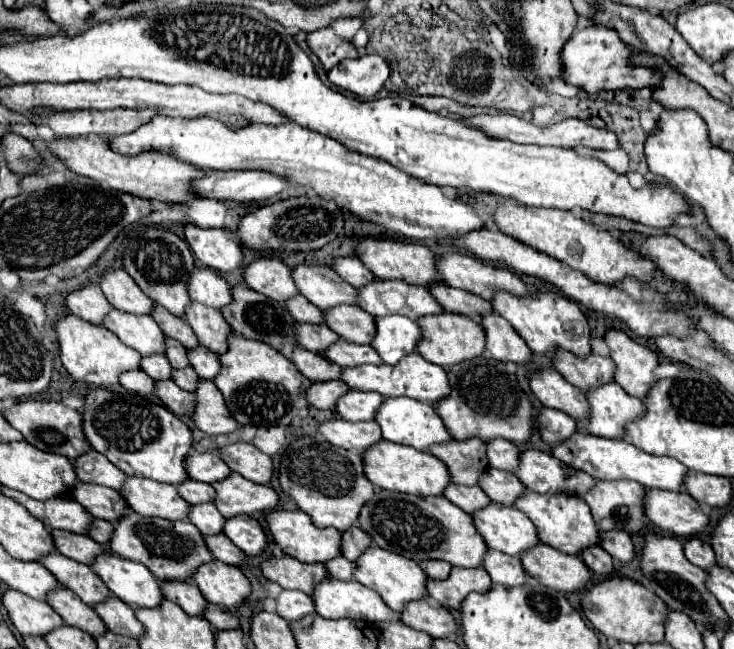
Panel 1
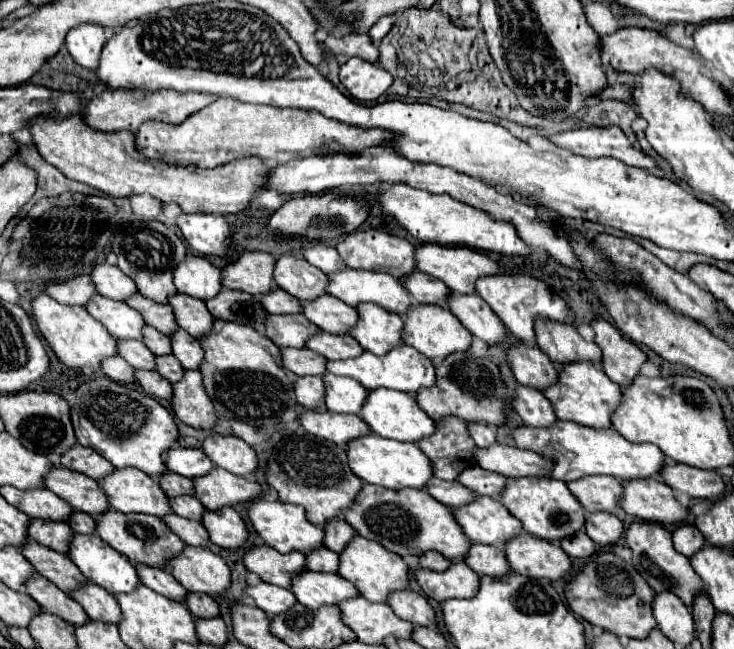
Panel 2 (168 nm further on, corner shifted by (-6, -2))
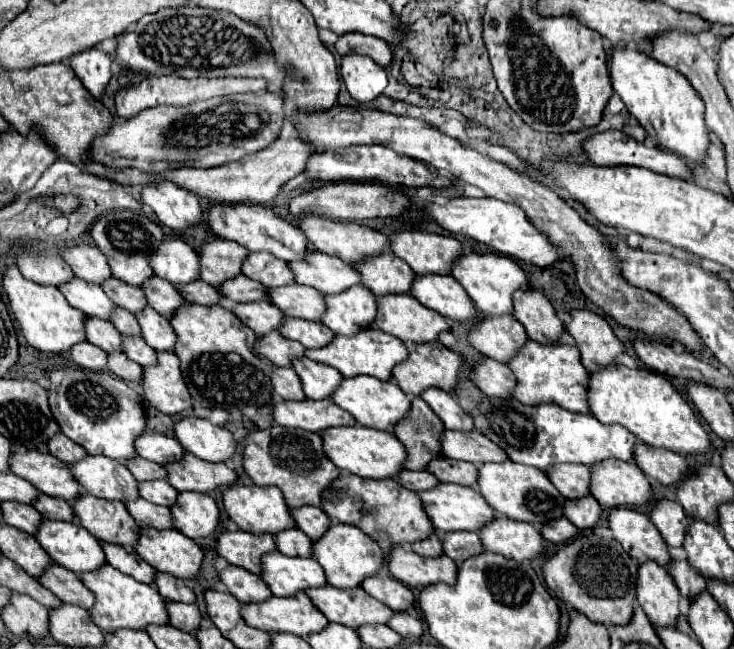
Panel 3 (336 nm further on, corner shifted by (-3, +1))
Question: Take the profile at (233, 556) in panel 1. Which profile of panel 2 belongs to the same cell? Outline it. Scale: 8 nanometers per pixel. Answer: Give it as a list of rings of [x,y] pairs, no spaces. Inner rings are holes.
[[[165,514],[161,518],[161,522],[173,532],[177,534],[185,544],[191,544],[191,546],[203,546],[203,548],[211,548],[215,550],[215,546],[211,542],[207,542],[207,530],[203,530],[203,526],[195,520],[187,520],[187,518],[181,518],[177,514]]]

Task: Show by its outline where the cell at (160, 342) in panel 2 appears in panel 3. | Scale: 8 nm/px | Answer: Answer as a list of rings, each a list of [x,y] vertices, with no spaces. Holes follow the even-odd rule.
[[[118,307],[118,309],[112,313],[112,319],[110,319],[110,321],[116,325],[116,329],[118,329],[122,335],[142,337],[142,335],[140,335],[140,325],[136,323],[136,317],[134,317],[130,311]]]

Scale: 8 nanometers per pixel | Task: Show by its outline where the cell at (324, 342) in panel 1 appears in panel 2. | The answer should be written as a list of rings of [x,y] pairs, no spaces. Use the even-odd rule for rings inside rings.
[[[279,314],[279,316],[269,316],[265,320],[265,334],[271,342],[275,342],[279,348],[281,346],[291,346],[291,348],[303,348],[307,338],[311,334],[319,332],[317,326],[311,326],[303,314]]]

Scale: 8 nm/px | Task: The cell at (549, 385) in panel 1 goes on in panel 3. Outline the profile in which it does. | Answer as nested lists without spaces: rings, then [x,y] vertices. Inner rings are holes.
[[[514,315],[484,317],[468,333],[470,343],[490,359],[510,363],[512,357],[526,345],[528,335]]]

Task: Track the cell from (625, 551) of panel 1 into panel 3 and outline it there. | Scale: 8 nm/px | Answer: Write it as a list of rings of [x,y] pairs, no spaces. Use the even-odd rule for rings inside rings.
[[[592,495],[580,497],[578,501],[574,499],[574,501],[566,503],[566,517],[578,529],[590,529],[590,527],[594,527],[600,521],[602,507],[600,507],[600,503],[596,503],[592,499]]]

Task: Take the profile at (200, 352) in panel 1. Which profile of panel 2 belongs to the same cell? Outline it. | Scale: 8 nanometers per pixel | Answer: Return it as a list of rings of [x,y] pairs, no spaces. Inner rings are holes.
[[[183,328],[175,330],[169,338],[171,338],[171,352],[181,362],[181,366],[189,368],[189,370],[197,370],[199,362],[203,358],[203,350],[201,350],[197,338],[187,334]]]

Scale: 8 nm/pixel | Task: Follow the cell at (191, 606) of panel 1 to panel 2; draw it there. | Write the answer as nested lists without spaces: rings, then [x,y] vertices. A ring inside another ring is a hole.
[[[135,564],[137,576],[139,580],[149,586],[151,590],[159,592],[161,596],[167,596],[171,600],[183,602],[183,596],[187,594],[183,590],[183,586],[179,586],[179,582],[175,582],[175,578],[171,578],[171,574],[163,568],[155,568],[155,566],[147,566],[147,564]]]

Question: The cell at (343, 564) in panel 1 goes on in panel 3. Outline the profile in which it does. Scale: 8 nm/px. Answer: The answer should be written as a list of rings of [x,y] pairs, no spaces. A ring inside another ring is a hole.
[[[300,529],[282,531],[274,539],[280,553],[288,557],[312,557],[312,539],[304,535]]]

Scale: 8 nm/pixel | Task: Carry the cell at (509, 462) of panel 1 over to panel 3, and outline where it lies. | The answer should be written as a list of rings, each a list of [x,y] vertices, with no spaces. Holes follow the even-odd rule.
[[[426,389],[422,399],[436,411],[436,415],[444,421],[446,429],[452,431],[474,431],[474,419],[472,415],[464,413],[458,401],[440,389]]]

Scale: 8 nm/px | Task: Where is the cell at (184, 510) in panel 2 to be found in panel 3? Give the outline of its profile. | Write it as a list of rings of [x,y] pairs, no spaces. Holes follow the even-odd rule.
[[[142,481],[140,497],[156,505],[172,507],[172,503],[176,503],[178,499],[178,491],[168,481]]]

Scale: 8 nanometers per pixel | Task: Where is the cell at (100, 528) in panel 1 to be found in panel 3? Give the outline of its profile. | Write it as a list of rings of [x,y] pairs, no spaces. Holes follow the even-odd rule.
[[[40,495],[38,501],[34,503],[34,507],[40,511],[40,515],[42,515],[44,519],[54,519],[54,521],[74,521],[72,505],[70,505],[68,501],[64,501],[64,499]]]

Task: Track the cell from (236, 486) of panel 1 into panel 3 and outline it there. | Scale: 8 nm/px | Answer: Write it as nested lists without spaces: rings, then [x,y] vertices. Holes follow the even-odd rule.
[[[186,453],[180,463],[166,465],[168,483],[176,491],[210,493],[218,487],[230,487],[238,481],[238,475],[224,463],[208,463],[196,455]]]

